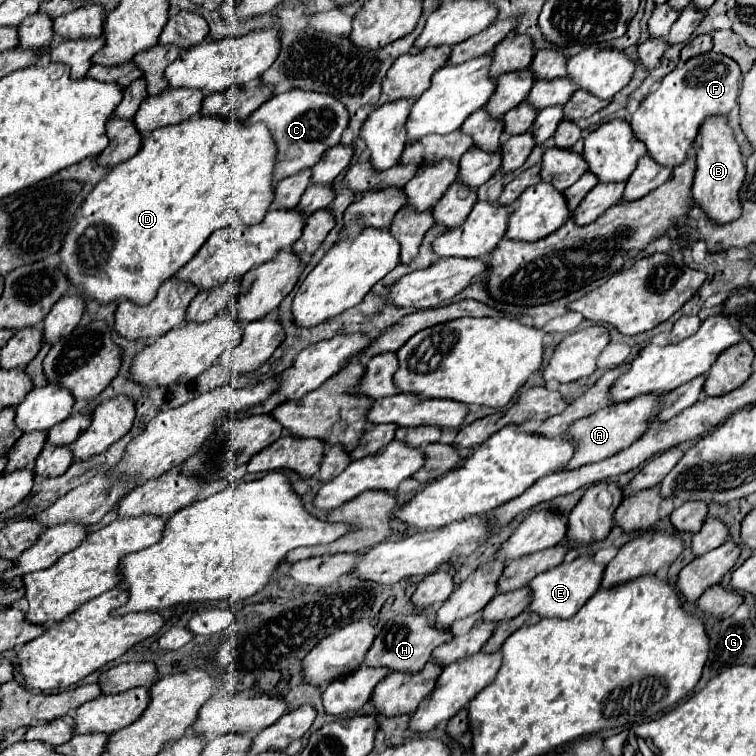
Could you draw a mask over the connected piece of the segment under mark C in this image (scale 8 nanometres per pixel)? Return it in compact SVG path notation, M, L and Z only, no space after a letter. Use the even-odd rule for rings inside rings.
M294 89L288 93L274 95L270 101L266 101L258 111L254 111L248 117L246 125L258 123L258 121L264 121L268 125L278 145L276 171L274 171L274 179L278 183L280 179L294 175L304 167L312 167L328 147L334 147L336 143L340 143L342 131L348 127L350 115L348 115L348 109L330 93Z

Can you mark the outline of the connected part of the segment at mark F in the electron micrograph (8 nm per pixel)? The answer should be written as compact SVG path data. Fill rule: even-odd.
M708 53L702 57L694 57L686 61L682 67L668 73L660 87L652 91L640 105L640 109L632 115L630 127L646 145L646 153L660 165L682 165L688 157L688 149L692 147L698 127L702 119L710 115L728 115L736 105L736 87L740 79L740 67L732 59L716 53Z

